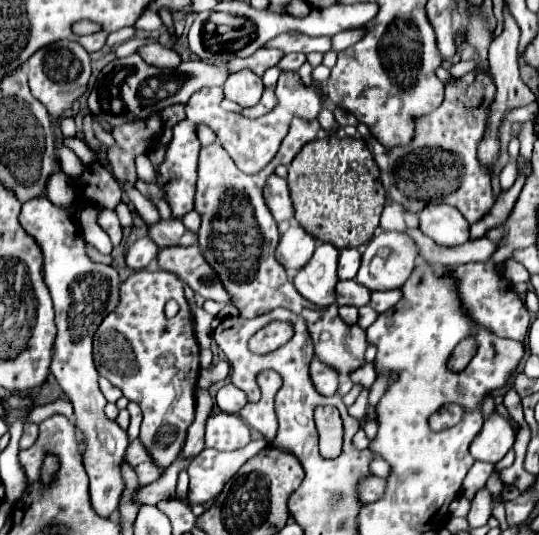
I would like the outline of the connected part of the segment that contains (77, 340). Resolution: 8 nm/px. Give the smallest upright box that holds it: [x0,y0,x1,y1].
[20,199,128,517]

